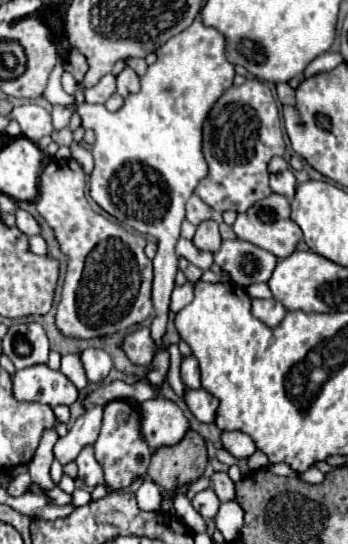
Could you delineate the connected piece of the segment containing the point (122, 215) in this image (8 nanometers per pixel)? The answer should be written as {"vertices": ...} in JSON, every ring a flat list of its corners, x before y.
{"vertices":[[195,20,185,32,169,38,157,50,157,62,149,66,147,74,141,78,141,90,125,98,125,104,117,112,109,112,101,104,81,104,79,116,83,120,83,128,95,130,95,144,93,144,93,160,95,168,89,180,89,194,91,198,119,222,129,224,141,234,155,236,159,240,159,250,153,258,153,324,151,336,159,344,159,352,151,362,153,372,149,372,149,380,153,384,161,384,165,380,169,368,169,352,161,350,161,338,165,334,167,312,169,312,169,298,175,288,175,274,177,274,177,256,175,244,179,238,179,228,185,218,185,202,193,194,195,186,201,178,207,176,207,164,201,156,201,126,209,108,217,102,217,98,233,84,235,70,225,58,225,38,215,28,203,26,201,20]]}

